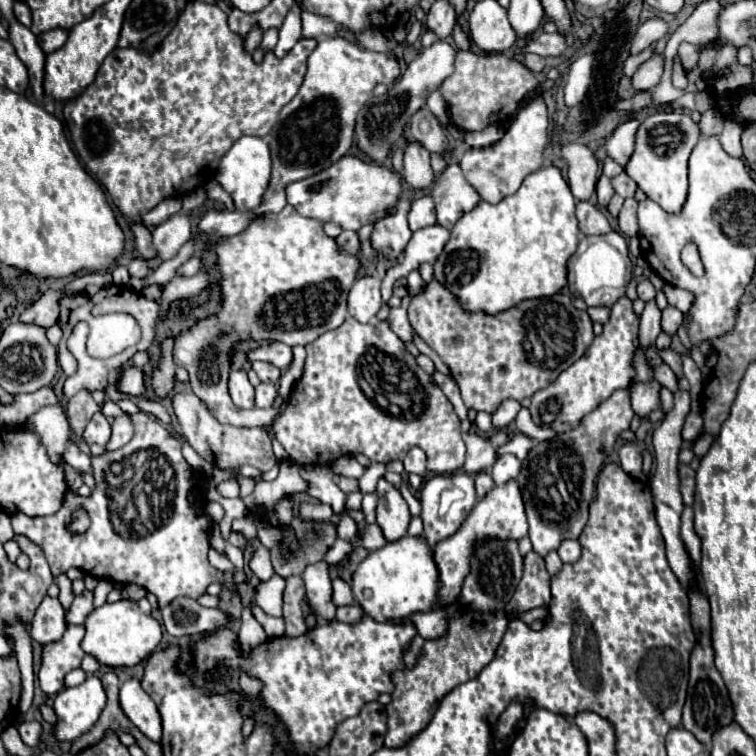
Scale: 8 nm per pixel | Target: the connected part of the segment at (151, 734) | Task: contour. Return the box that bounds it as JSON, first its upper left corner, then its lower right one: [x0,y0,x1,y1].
[119,678,162,742]

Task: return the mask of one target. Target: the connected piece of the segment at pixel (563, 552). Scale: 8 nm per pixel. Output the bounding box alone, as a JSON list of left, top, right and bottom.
[557,540,581,562]

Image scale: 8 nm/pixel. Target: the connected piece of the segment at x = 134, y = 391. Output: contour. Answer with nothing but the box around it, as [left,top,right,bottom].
[119,366,145,396]

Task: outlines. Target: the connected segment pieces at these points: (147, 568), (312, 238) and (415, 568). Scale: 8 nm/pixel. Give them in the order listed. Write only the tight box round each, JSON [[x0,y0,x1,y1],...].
[[11,412,217,608],[173,206,361,426],[351,536,447,622]]

